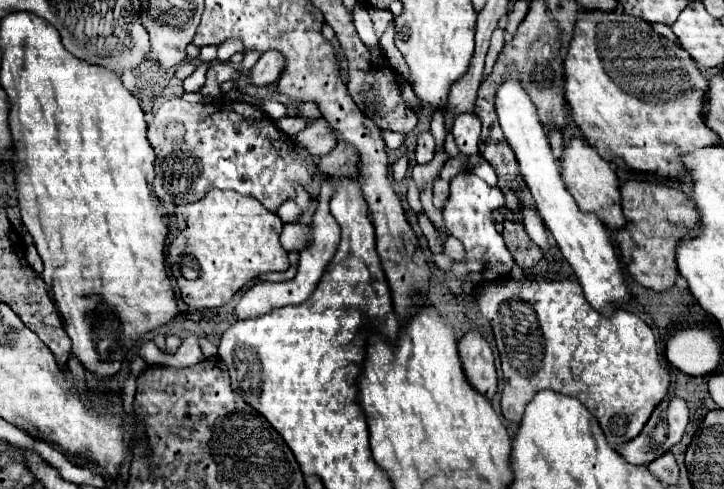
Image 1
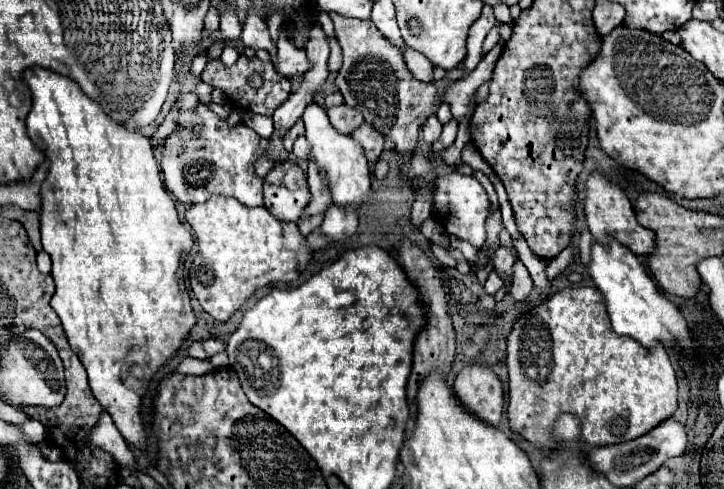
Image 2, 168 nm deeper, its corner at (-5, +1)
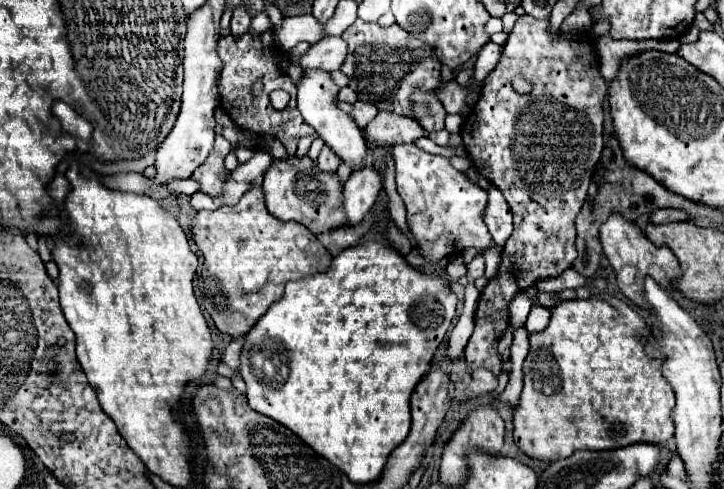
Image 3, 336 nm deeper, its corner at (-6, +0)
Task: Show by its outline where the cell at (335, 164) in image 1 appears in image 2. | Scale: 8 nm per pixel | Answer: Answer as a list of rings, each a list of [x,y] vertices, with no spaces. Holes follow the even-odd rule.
[[[363,123],[357,131],[353,131],[351,135],[357,143],[363,145],[363,151],[365,151],[365,157],[367,157],[367,163],[369,165],[375,165],[381,157],[381,151],[383,151],[383,137],[377,133],[375,127],[371,127],[369,123]]]

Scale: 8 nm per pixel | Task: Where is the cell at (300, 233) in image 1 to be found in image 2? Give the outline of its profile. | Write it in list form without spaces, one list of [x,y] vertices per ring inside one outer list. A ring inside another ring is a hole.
[[[309,161],[307,183],[309,183],[309,189],[311,189],[313,197],[311,197],[309,205],[305,207],[301,219],[325,213],[329,209],[329,205],[331,205],[331,195],[329,195],[329,189],[327,189],[327,183],[323,183],[323,175],[319,173],[319,169],[317,169],[317,165],[313,161]]]

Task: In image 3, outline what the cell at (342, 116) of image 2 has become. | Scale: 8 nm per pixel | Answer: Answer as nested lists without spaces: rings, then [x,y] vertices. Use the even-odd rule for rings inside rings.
[[[356,102],[354,110],[352,110],[352,118],[360,128],[364,128],[368,122],[372,122],[376,114],[378,114],[378,108],[374,104],[366,104],[366,102]]]

